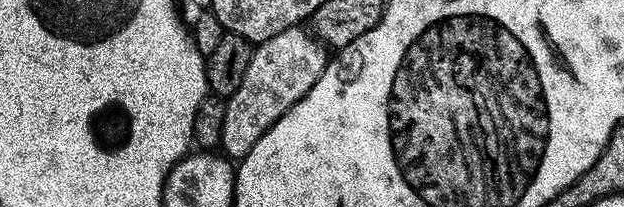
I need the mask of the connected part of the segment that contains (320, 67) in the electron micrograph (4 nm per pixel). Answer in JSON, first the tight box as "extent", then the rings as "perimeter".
{"extent":[219,26,328,161],"perimeter":[[[302,26],[285,29],[285,33],[258,44],[240,87],[225,99],[219,138],[222,154],[231,161],[244,159],[258,139],[313,89],[328,62],[328,48]]]}

